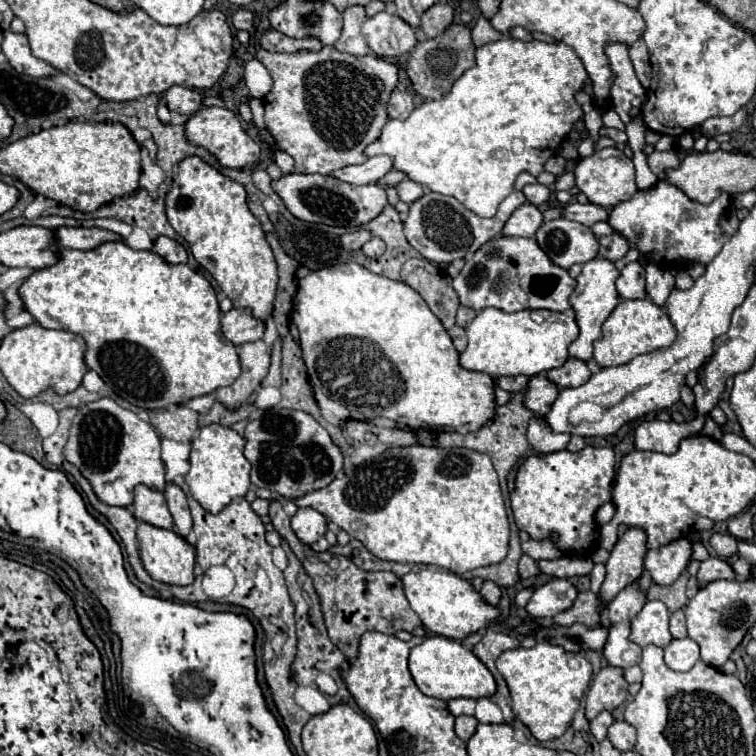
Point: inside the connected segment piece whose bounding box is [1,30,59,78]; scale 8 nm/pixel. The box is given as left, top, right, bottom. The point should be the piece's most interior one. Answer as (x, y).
(16, 46)

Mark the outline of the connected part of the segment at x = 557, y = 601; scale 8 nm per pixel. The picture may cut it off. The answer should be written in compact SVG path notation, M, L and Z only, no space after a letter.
M553 578L535 590L527 604L527 612L533 618L553 618L555 614L571 608L577 594L577 588L569 580Z

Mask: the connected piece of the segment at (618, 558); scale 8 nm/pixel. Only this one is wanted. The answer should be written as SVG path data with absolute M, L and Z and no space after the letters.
M629 528L607 560L607 578L601 586L601 600L609 602L623 590L627 584L637 580L643 572L643 560L647 554L647 536L643 536L643 528Z

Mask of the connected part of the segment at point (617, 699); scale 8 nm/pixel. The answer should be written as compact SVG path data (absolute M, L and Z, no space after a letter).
M603 666L593 678L585 700L585 716L593 720L603 710L613 710L625 702L629 694L629 682L623 676L623 668Z

